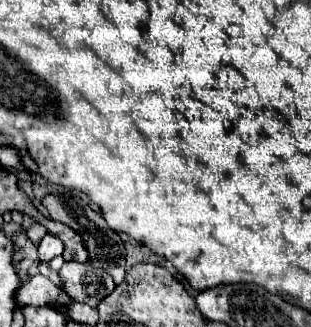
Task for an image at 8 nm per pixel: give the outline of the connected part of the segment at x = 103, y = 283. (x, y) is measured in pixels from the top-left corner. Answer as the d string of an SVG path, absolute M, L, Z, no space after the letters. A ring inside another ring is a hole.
M64 262L60 268L60 280L72 300L84 302L92 308L96 308L116 288L114 278L108 272L100 272L88 262Z

